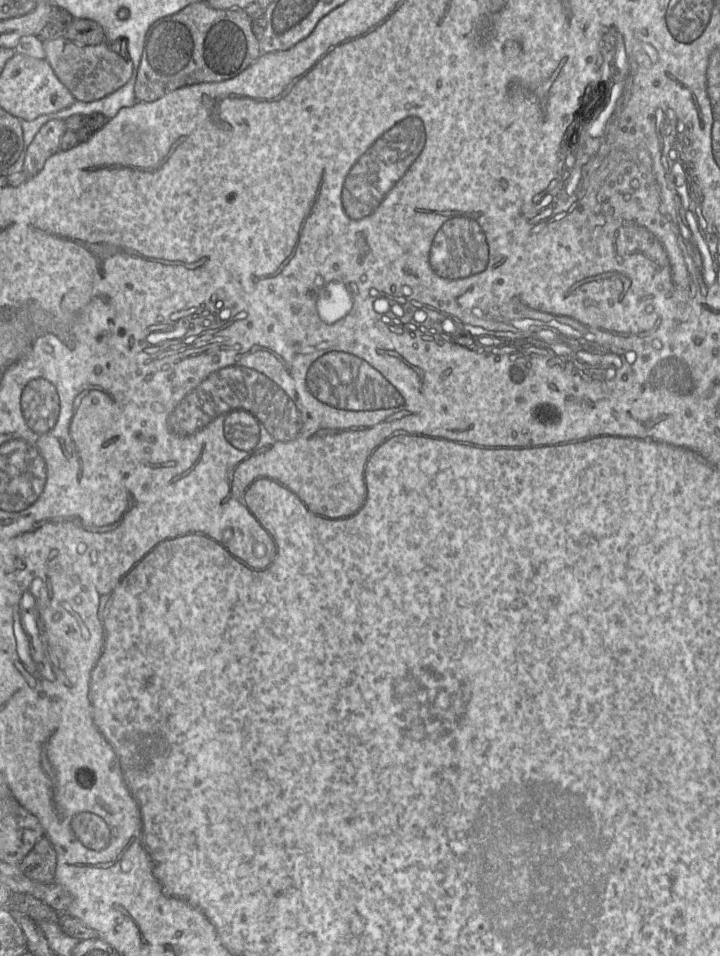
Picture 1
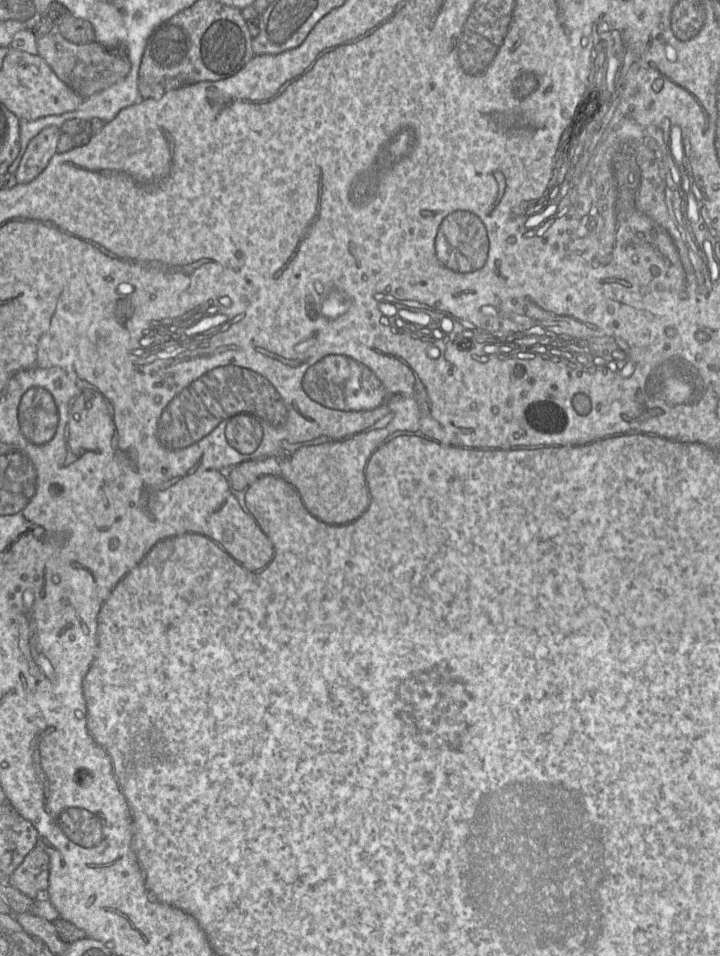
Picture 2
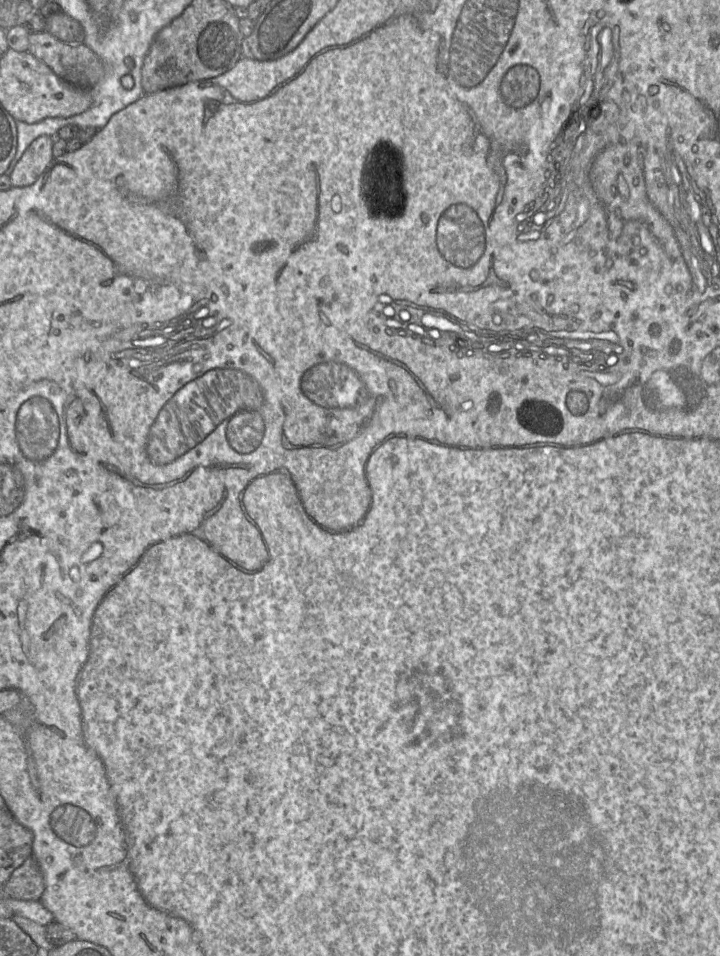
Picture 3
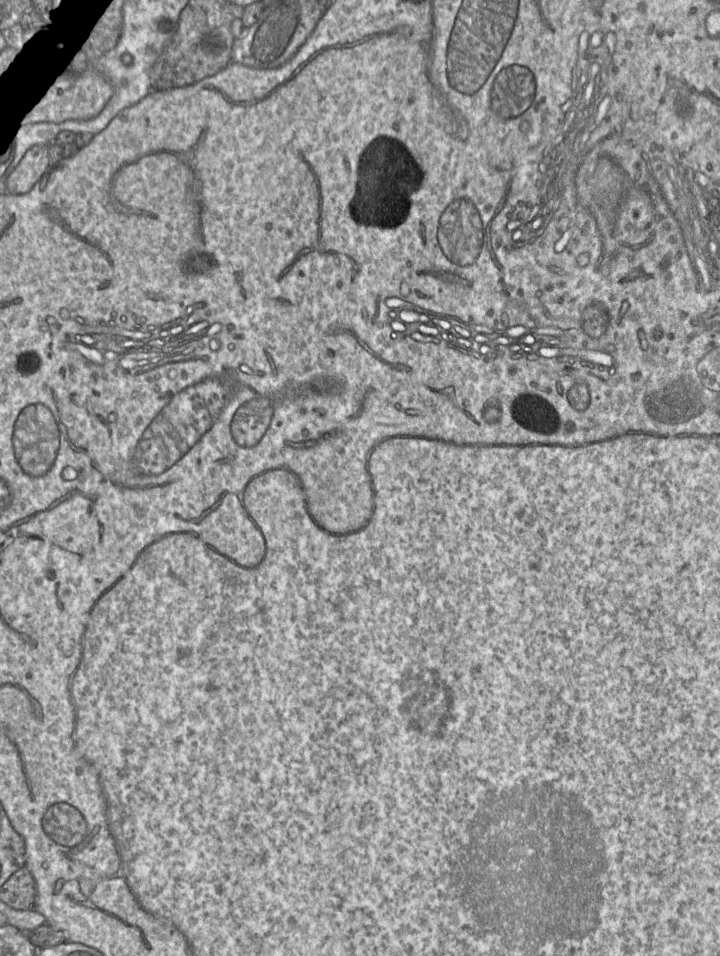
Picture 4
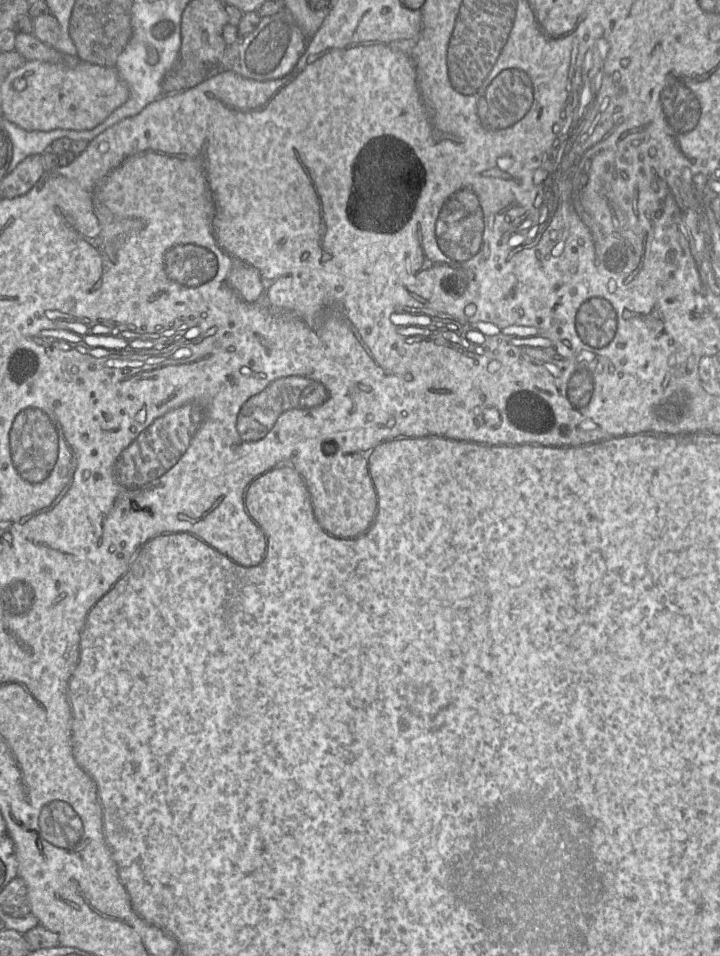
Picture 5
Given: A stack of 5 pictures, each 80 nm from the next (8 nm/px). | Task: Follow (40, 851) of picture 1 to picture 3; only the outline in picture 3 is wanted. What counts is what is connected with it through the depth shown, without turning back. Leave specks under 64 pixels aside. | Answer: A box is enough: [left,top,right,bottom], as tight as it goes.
[2,856,44,901]

